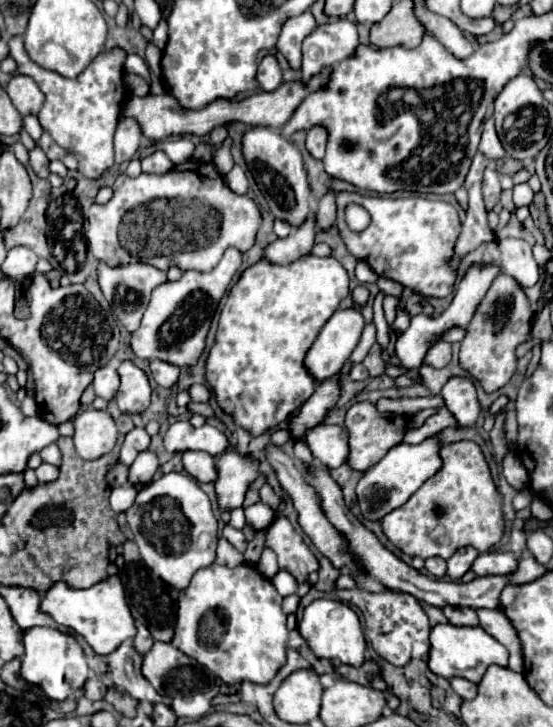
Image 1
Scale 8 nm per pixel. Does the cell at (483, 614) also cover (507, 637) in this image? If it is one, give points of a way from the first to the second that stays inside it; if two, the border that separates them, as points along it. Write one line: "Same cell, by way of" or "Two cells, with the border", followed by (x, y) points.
Same cell, by way of (496, 624)

